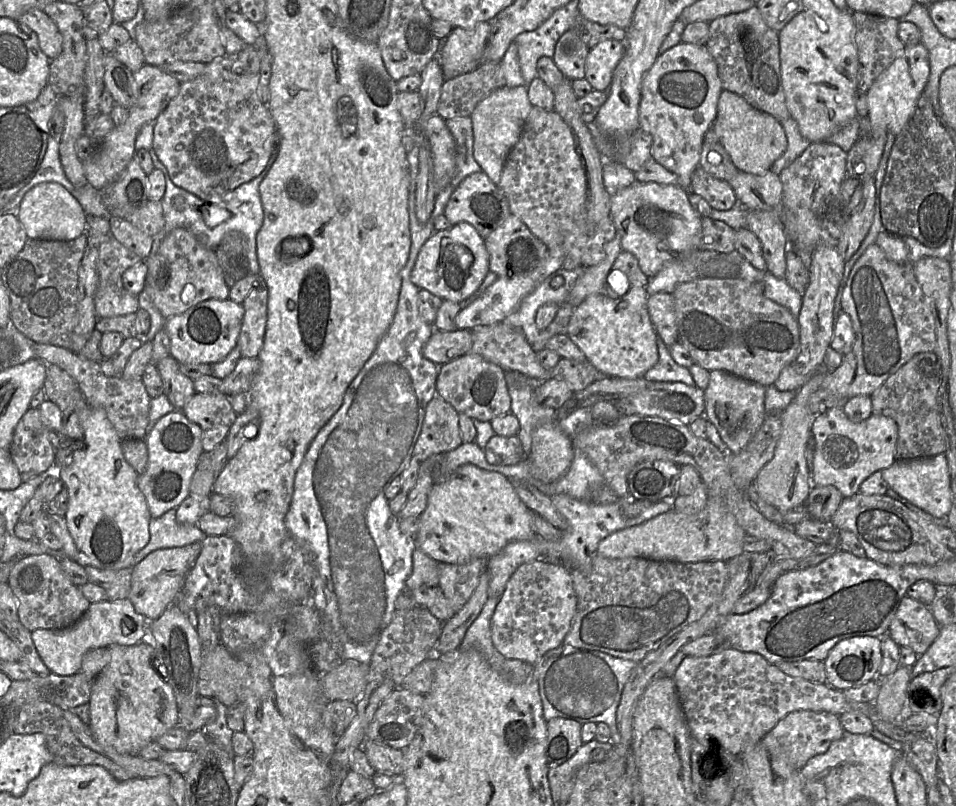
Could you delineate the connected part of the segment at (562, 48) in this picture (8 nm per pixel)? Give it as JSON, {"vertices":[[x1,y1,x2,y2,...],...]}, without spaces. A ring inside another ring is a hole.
{"vertices":[[570,28,558,39,552,59,567,79,582,79,589,51,576,30]]}

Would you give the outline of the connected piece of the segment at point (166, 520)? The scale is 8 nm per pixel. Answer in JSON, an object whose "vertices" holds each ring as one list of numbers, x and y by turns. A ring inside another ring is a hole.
{"vertices":[[172,508,158,518,151,517,149,522,150,539,145,547,139,550,132,561,132,565,137,565,146,556,155,550,161,548,183,547,194,542,202,542,206,538,206,534,199,528,197,524,181,524,176,520,177,508]]}

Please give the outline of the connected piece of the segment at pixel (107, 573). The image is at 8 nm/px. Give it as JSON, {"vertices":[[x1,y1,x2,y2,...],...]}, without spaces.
{"vertices":[[85,565,84,567,88,582,102,587,106,591,109,601,128,598,132,568,105,570,92,565]]}

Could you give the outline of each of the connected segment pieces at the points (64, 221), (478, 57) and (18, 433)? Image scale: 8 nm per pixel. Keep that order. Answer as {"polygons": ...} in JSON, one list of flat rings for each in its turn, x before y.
{"polygons":[[[43,182,30,189,21,200,16,216,29,239,69,241,87,230,88,216,81,205,56,182]],[[478,22,471,29,452,28,449,35,441,40,437,56,445,80,470,72,483,63,483,52,490,34,490,22]],[[29,408,16,425,10,455,22,482,56,465,56,434,44,425,37,408]]]}

